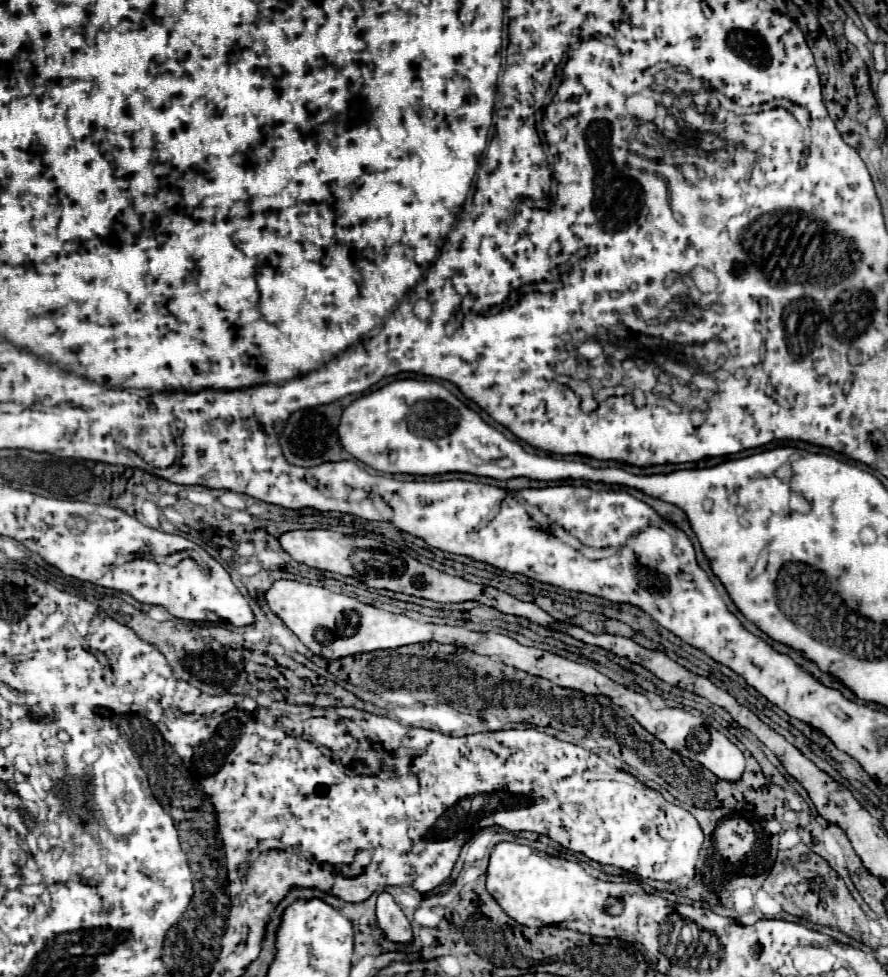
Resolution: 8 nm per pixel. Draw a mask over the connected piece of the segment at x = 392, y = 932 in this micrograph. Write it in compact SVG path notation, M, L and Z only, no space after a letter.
M381 892L377 898L377 920L389 940L399 942L399 944L411 942L411 938L413 938L411 924L407 920L407 916L403 914L403 910L395 904L393 896L387 892Z

